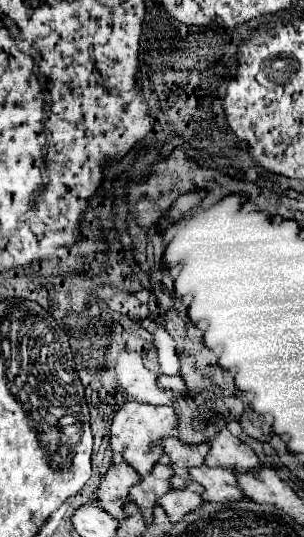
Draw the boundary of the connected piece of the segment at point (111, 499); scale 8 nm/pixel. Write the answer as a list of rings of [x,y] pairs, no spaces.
[[[127,463],[123,465],[111,465],[107,475],[101,479],[99,491],[97,491],[97,503],[103,505],[103,509],[113,515],[123,519],[125,517],[125,501],[129,501],[129,489],[133,485],[141,483],[141,475],[133,471]]]

